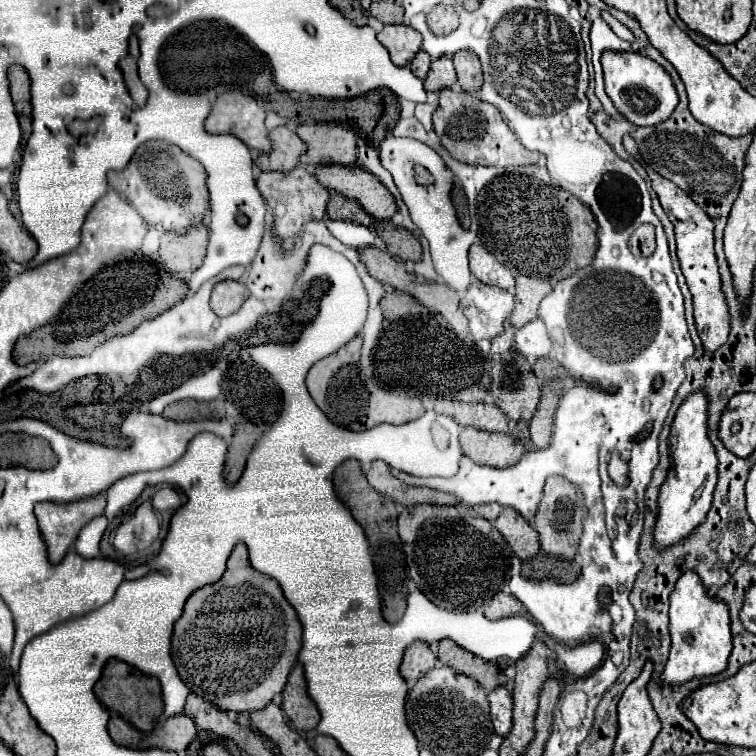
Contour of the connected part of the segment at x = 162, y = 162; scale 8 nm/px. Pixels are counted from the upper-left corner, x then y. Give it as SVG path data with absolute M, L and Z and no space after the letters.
M160 144L160 148L144 148L132 156L122 172L108 172L108 184L126 198L150 226L160 226L176 234L186 234L190 226L204 222L210 210L210 192L206 188L204 166L184 154L178 146Z

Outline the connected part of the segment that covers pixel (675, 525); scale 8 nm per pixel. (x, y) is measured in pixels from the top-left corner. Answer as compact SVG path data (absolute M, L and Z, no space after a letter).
M702 390L690 394L678 408L676 418L672 422L668 444L672 466L666 482L660 488L660 512L654 530L656 544L660 548L686 538L700 522L704 522L712 504L712 492L718 480L718 458L708 438L708 396Z

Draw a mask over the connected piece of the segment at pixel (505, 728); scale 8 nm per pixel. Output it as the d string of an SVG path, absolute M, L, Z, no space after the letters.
M496 688L488 692L490 714L494 722L494 730L498 736L506 736L512 728L512 696L506 688Z

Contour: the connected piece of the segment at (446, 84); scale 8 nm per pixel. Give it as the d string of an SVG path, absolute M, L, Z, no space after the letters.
M440 58L434 60L430 66L430 72L424 80L424 90L426 92L440 92L444 88L450 88L456 82L456 70L452 66L450 58Z

